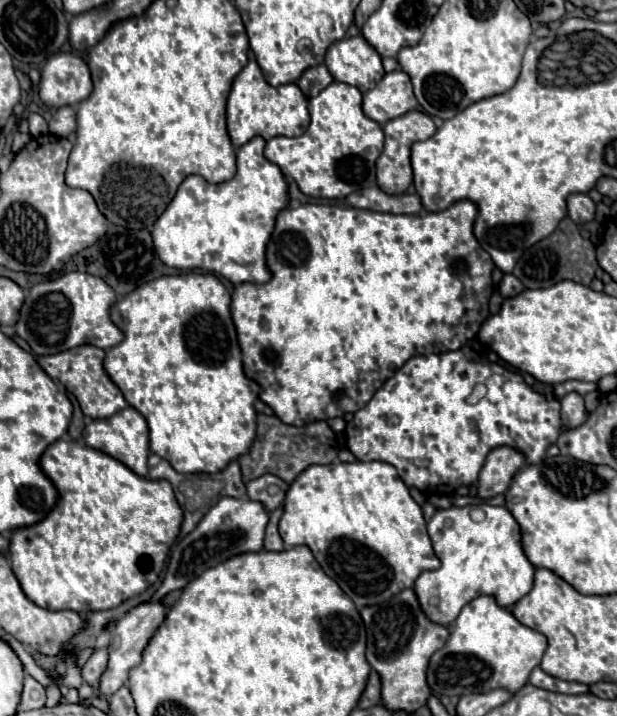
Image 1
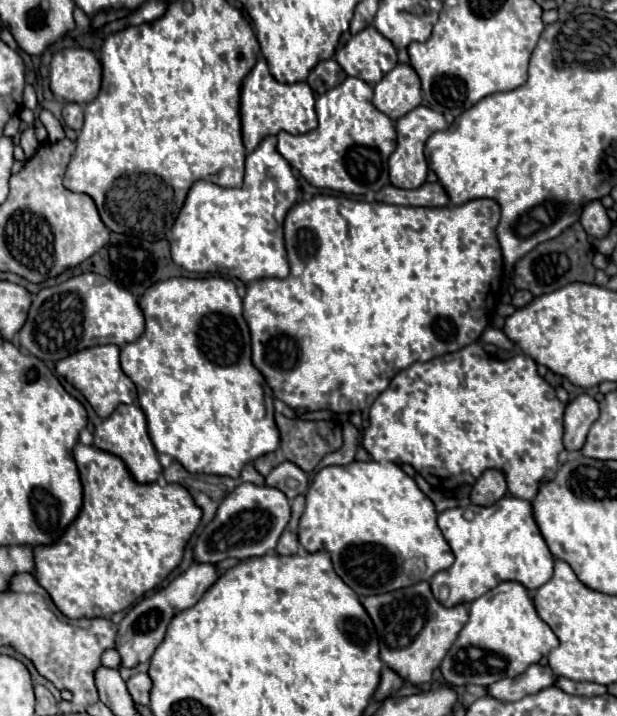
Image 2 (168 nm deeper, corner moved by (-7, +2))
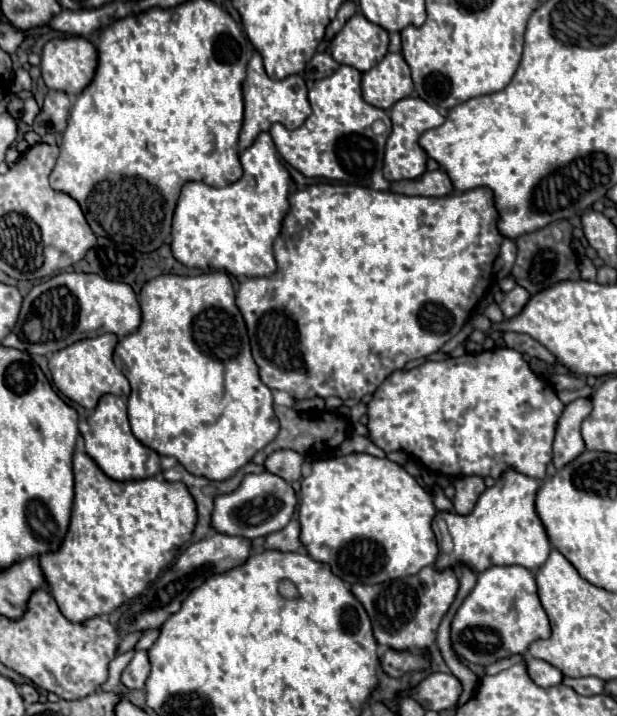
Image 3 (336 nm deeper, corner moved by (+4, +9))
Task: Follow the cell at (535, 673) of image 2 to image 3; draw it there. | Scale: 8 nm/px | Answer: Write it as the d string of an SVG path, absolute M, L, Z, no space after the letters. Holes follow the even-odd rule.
M539 658L527 660L527 672L529 672L531 680L543 688L557 686L563 680L563 674L557 668L553 668L551 664L547 664L545 660L539 660Z

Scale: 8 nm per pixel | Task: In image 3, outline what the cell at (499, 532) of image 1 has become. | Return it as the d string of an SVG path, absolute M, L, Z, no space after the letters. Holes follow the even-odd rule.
M507 470L495 486L487 488L471 514L457 512L437 512L433 520L433 532L439 540L439 558L435 562L435 570L447 568L471 568L473 572L485 572L491 566L523 566L527 570L537 570L545 564L551 544L545 534L545 528L535 512L535 494L539 488L539 480L523 476L515 470ZM449 534L453 546L443 546L443 536Z

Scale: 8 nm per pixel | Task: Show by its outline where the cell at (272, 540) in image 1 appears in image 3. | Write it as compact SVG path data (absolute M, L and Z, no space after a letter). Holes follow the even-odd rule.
M291 518L289 524L283 530L271 532L265 538L265 548L267 550L289 550L289 552L297 552L301 548L297 518Z

